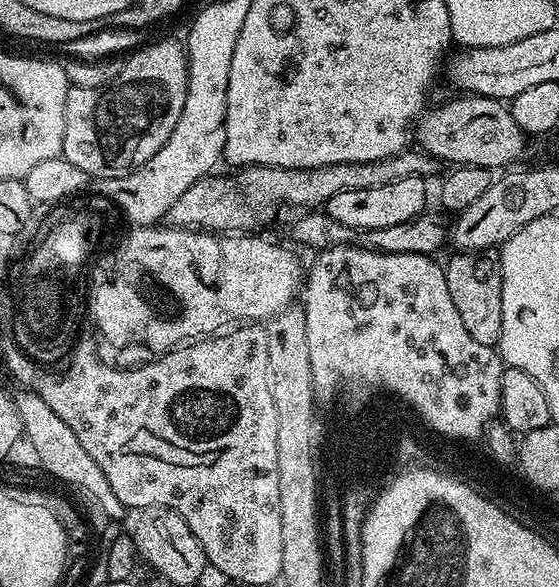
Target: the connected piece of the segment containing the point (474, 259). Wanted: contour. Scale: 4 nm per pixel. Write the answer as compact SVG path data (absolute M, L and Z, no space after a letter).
M460 251L445 263L449 297L461 313L461 321L469 337L481 345L495 347L501 337L501 285L503 274L498 258L486 251Z

